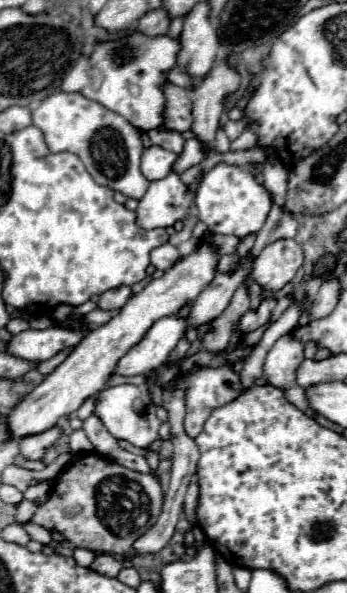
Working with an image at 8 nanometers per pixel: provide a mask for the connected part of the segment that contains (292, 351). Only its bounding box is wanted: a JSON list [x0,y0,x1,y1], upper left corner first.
[264,332,304,390]

